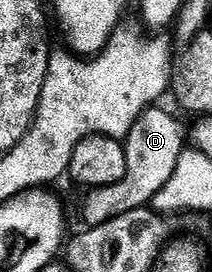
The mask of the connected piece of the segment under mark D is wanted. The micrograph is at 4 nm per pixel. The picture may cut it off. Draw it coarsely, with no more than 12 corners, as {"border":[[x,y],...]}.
{"border":[[147,108],[124,139],[127,174],[86,193],[84,225],[150,205],[185,150],[182,124]]}

